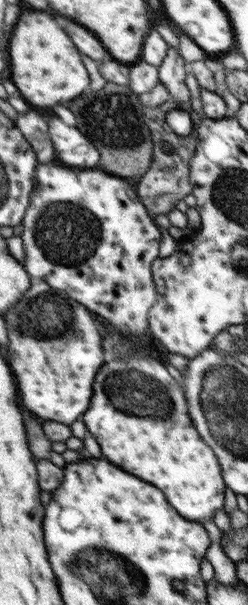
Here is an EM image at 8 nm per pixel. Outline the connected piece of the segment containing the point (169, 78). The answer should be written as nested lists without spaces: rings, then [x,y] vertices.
[[[169,47],[166,57],[158,66],[159,80],[172,94],[171,100],[177,102],[191,101],[192,96],[186,85],[187,71],[185,70],[185,60],[181,57],[179,49]]]

